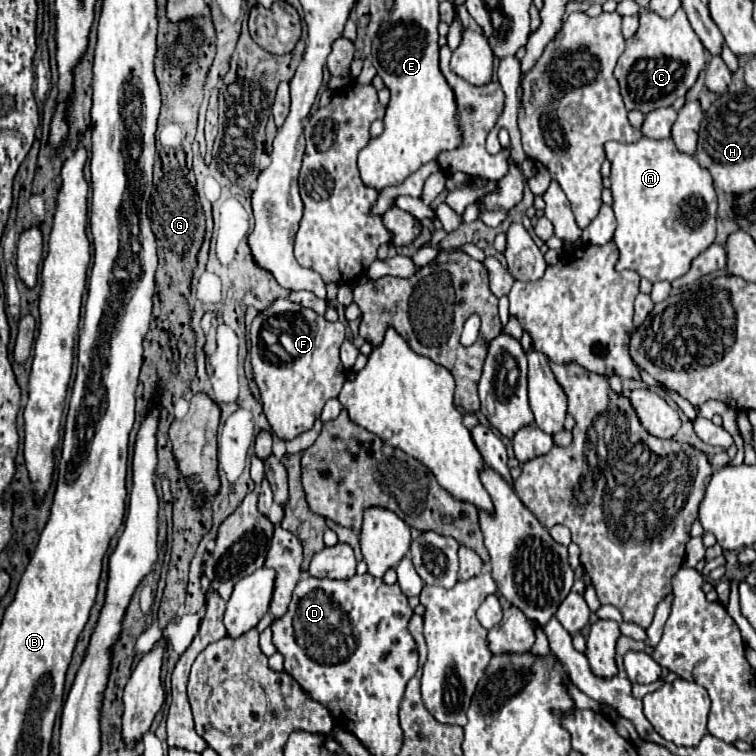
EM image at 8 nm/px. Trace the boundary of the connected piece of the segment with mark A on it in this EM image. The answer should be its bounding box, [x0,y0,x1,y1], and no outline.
[606,137,716,281]

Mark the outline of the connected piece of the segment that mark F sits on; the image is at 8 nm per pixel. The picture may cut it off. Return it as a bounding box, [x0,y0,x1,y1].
[250,299,346,441]

